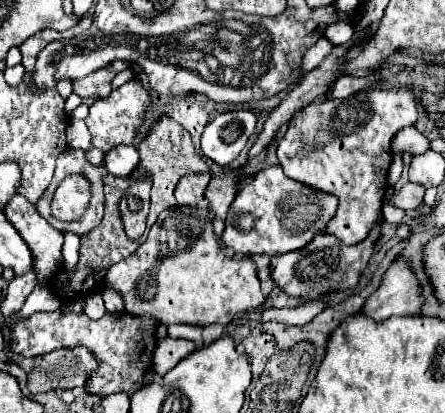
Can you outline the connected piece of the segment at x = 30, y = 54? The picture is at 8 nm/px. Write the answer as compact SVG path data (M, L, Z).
M37 33L37 35L31 35L19 49L21 49L21 55L23 55L23 67L27 73L33 71L33 65L35 65L35 59L37 59L37 53L49 43L53 41L53 37L49 33Z

